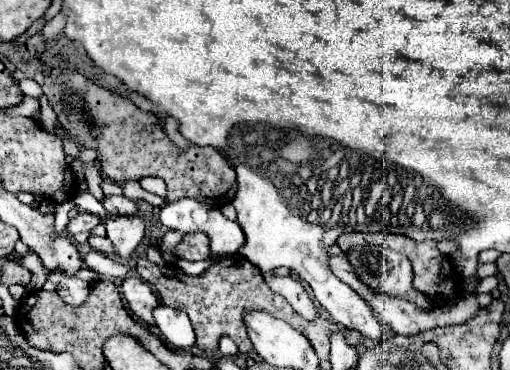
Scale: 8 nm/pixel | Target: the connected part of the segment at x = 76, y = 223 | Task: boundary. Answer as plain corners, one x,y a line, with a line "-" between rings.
80,213
80,215
76,215
74,219
70,219
70,223
68,223
68,233
70,235
76,235
76,233
80,233
80,231
92,231
96,225
100,223
100,217
98,215
92,215
92,213

